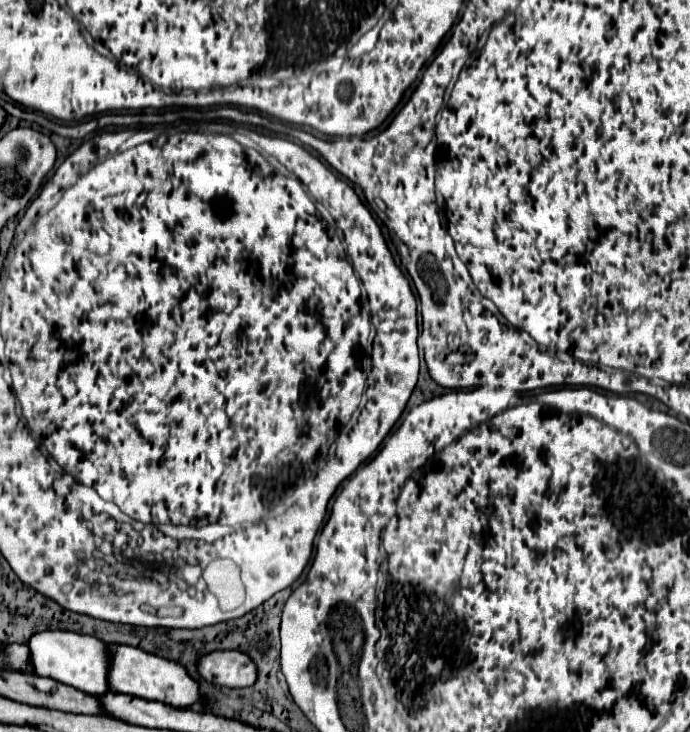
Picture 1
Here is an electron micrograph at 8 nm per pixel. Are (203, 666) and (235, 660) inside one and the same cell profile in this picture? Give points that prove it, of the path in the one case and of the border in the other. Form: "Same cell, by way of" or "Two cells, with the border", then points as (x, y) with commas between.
Same cell, by way of (219, 657)

